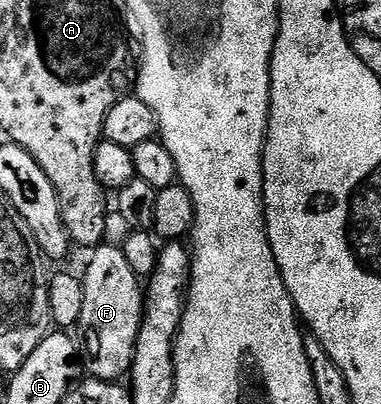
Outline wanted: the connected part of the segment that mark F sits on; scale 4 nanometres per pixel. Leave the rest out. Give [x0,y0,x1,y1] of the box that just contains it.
[75,243,145,383]

